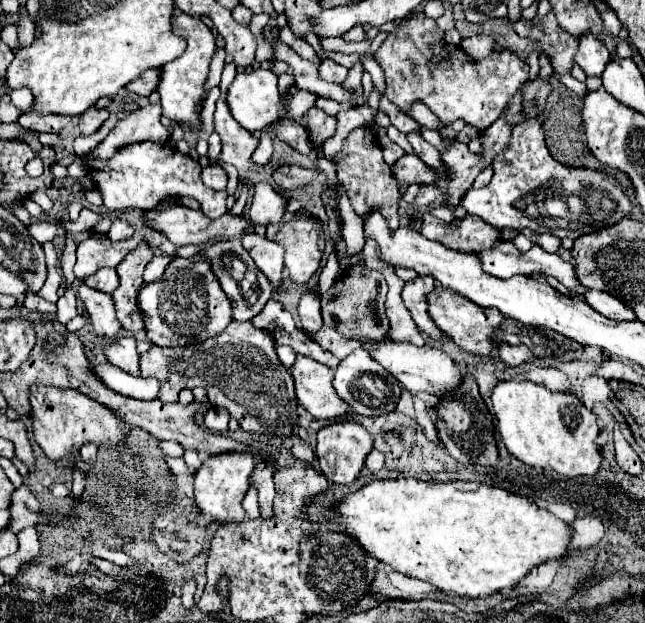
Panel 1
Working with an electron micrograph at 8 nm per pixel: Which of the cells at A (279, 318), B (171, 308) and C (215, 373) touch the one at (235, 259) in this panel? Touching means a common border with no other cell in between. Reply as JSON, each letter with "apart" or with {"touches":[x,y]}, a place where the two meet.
{"A":{"touches":[261,310]},"B":{"touches":[218,282]},"C":{"touches":[240,321]}}

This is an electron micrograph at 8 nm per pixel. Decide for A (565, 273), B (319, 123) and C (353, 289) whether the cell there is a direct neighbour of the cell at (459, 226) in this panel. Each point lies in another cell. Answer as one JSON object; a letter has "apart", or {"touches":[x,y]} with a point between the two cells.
{"A":{"touches":[490,246]},"B":"apart","C":"apart"}

